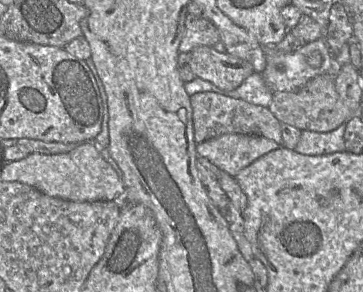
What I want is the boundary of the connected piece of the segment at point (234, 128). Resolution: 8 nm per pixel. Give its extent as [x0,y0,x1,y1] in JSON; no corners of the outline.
[190,92,282,146]

